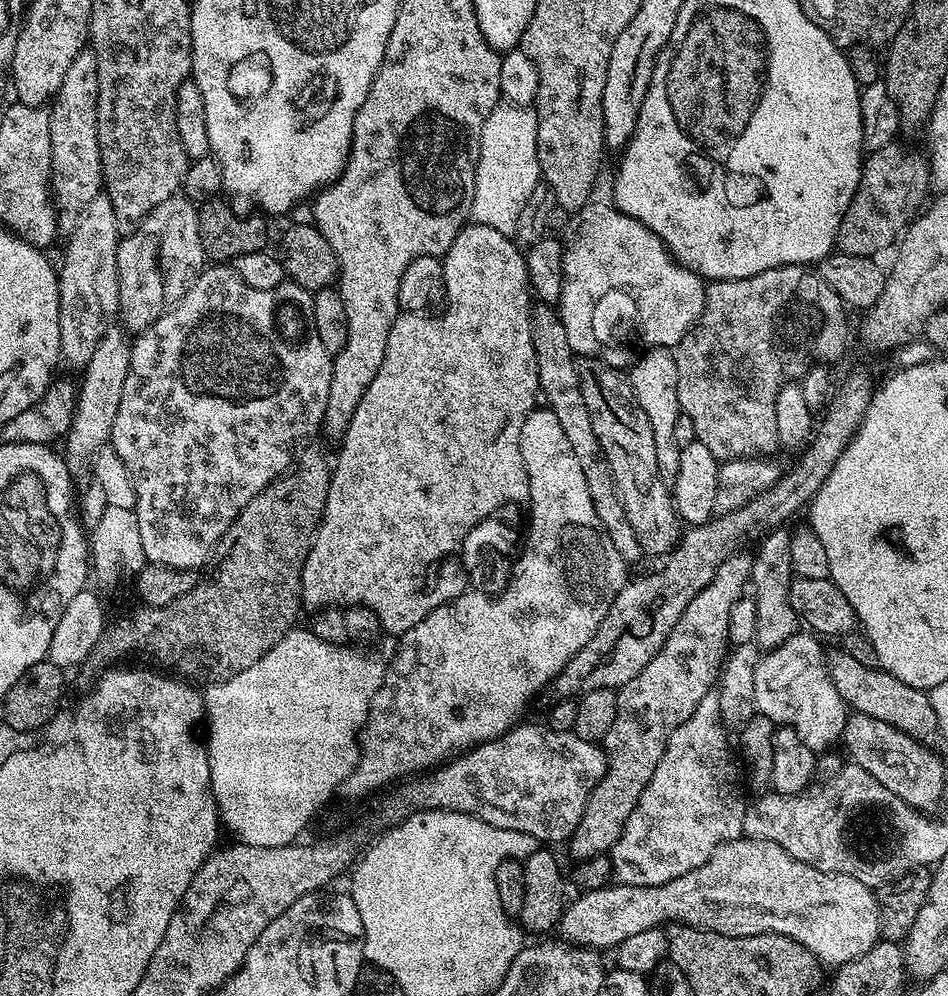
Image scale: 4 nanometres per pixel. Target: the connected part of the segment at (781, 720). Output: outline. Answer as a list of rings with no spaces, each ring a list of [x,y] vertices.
[[[803,631],[786,637],[777,648],[765,651],[756,660],[753,702],[757,713],[772,720],[776,726],[793,728],[812,752],[823,754],[835,740],[837,743],[843,737],[849,713],[844,699],[838,690],[834,690],[826,651],[819,644],[821,641],[811,631]]]

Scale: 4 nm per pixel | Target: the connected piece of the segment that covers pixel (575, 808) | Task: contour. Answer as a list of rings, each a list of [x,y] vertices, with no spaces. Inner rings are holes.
[[[521,722],[498,738],[461,751],[447,762],[423,774],[413,775],[397,783],[388,790],[393,792],[385,791],[383,793],[385,796],[373,806],[372,813],[368,816],[368,828],[376,832],[375,834],[380,834],[401,824],[406,817],[413,816],[415,812],[445,808],[451,812],[470,814],[473,818],[486,822],[490,828],[530,834],[537,842],[552,845],[560,844],[564,840],[565,843],[578,826],[590,794],[604,777],[605,767],[604,749],[599,743],[578,738],[573,731],[549,728],[544,722],[540,724]]]

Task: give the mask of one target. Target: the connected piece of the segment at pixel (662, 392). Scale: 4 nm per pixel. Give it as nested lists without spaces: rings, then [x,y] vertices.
[[[649,348],[631,365],[626,380],[630,385],[630,396],[642,406],[642,414],[650,418],[650,430],[654,430],[654,450],[658,458],[658,470],[666,482],[678,474],[678,458],[681,446],[674,440],[674,424],[681,412],[678,402],[678,366],[676,354],[671,348]]]

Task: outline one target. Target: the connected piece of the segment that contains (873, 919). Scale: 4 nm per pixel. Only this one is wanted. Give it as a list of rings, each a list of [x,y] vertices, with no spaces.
[[[741,838],[739,840],[728,840],[725,844],[720,844],[714,850],[714,854],[710,854],[710,858],[706,862],[702,862],[702,866],[698,866],[694,870],[690,870],[690,874],[682,874],[682,878],[674,878],[665,884],[658,886],[642,886],[641,884],[626,884],[623,882],[613,883],[611,886],[603,888],[590,888],[579,893],[580,897],[576,901],[569,903],[564,910],[564,917],[561,918],[558,925],[558,932],[561,932],[563,939],[573,946],[587,946],[593,950],[609,950],[615,949],[626,938],[630,938],[633,934],[642,934],[642,930],[650,930],[667,925],[667,920],[676,920],[681,925],[691,928],[707,930],[709,932],[723,932],[725,936],[753,936],[759,932],[777,932],[783,936],[794,938],[802,946],[806,946],[816,955],[816,959],[823,965],[839,966],[850,962],[856,958],[862,958],[862,954],[866,954],[876,944],[876,941],[881,939],[880,934],[880,901],[877,893],[873,889],[868,888],[862,882],[858,882],[858,878],[850,878],[841,872],[823,872],[814,866],[810,866],[806,862],[802,862],[798,858],[794,858],[789,854],[781,844],[776,844],[773,840],[758,840],[755,838]]]

